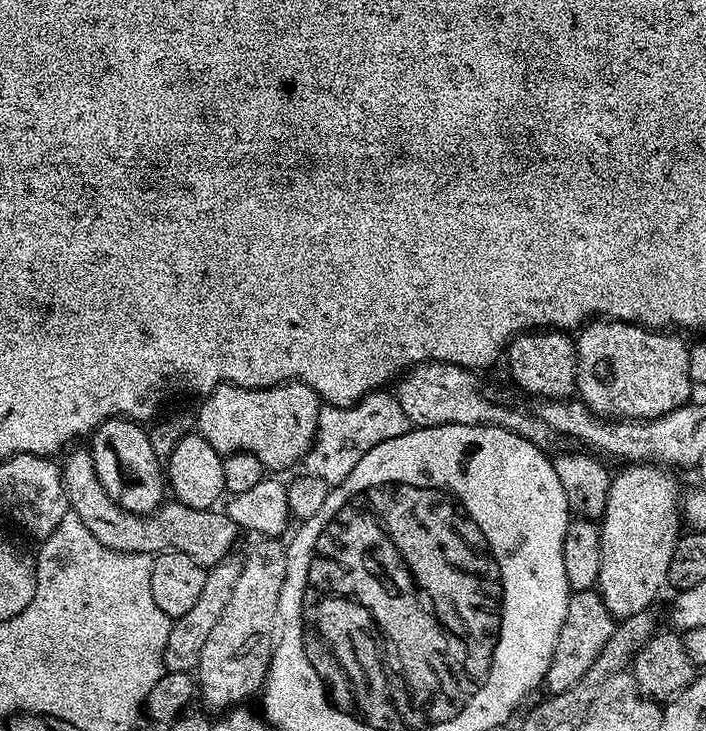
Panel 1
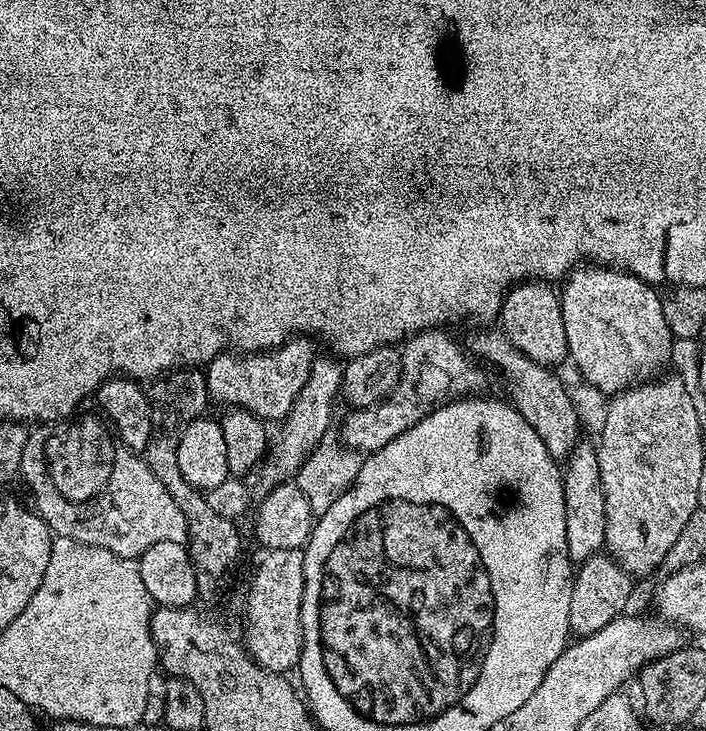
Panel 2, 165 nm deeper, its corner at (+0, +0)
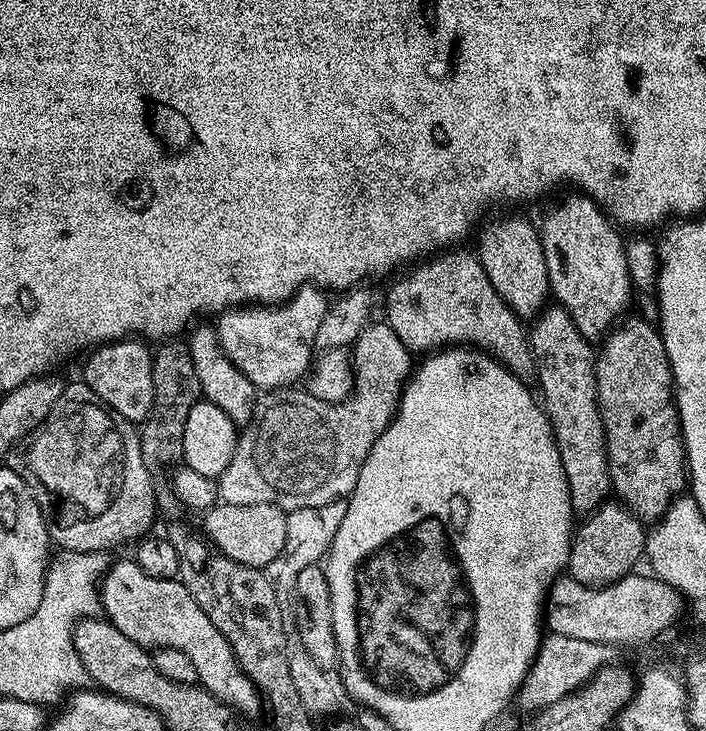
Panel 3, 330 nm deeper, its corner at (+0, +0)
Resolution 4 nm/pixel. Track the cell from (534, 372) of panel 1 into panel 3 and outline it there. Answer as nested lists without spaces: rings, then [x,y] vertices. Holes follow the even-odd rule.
[[[500,216],[482,228],[479,229],[481,232],[478,255],[480,265],[486,270],[486,278],[490,278],[494,290],[498,290],[506,306],[510,306],[516,316],[539,316],[549,303],[550,289],[546,258],[537,225],[531,224],[524,216]]]

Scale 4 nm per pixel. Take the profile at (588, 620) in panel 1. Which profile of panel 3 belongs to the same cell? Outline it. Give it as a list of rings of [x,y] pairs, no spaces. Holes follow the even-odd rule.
[[[605,502],[587,517],[584,525],[575,529],[572,549],[568,555],[567,575],[591,588],[605,588],[633,571],[645,555],[646,528],[640,517],[623,503]]]

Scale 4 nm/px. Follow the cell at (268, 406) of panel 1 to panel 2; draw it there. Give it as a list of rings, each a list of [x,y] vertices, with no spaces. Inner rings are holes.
[[[297,334],[266,352],[220,352],[206,366],[209,397],[228,408],[250,410],[250,414],[265,422],[283,421],[290,406],[294,406],[294,398],[298,398],[298,390],[310,378],[310,366],[318,355],[318,348],[311,343],[315,344],[307,335]]]

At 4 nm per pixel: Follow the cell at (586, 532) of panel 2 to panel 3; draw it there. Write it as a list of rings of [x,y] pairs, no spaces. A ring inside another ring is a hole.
[[[559,306],[545,307],[544,311],[539,316],[535,317],[534,323],[531,325],[530,335],[528,341],[532,347],[532,363],[534,365],[535,379],[540,379],[540,392],[542,397],[542,407],[544,413],[548,415],[548,421],[552,427],[552,433],[556,439],[556,445],[560,451],[560,457],[562,458],[562,470],[566,470],[566,482],[568,483],[568,489],[570,490],[570,502],[572,503],[573,513],[591,514],[596,511],[597,508],[601,508],[604,503],[609,499],[612,492],[612,479],[608,473],[608,443],[604,437],[604,419],[600,413],[600,407],[598,406],[598,394],[596,393],[596,352],[593,345],[587,338],[578,330],[578,326],[574,326],[574,318],[570,318],[570,314],[565,308]]]

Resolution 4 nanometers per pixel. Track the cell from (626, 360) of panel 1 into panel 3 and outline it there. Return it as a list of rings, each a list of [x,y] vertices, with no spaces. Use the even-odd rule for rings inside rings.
[[[583,194],[575,195],[558,201],[545,214],[544,221],[539,221],[538,231],[546,258],[548,287],[555,303],[568,311],[570,318],[574,318],[574,326],[578,326],[578,330],[588,341],[596,342],[627,313],[624,311],[627,310],[628,303],[632,304],[634,300],[633,283],[626,266],[625,237],[616,233],[617,225],[595,200]]]

